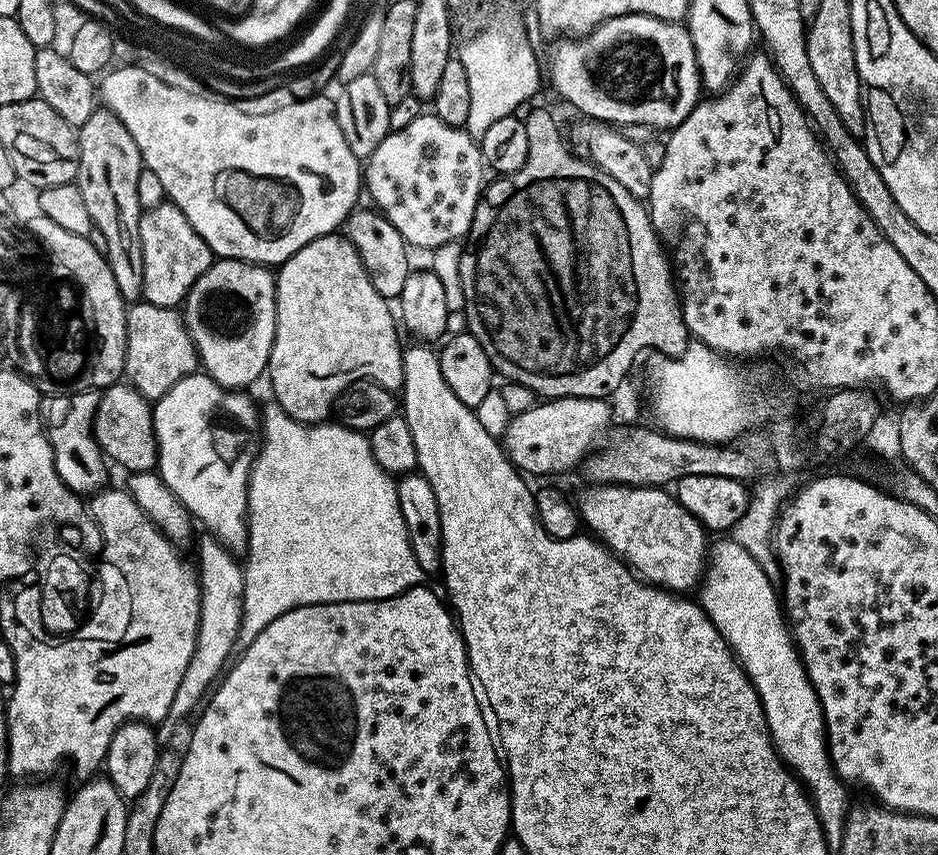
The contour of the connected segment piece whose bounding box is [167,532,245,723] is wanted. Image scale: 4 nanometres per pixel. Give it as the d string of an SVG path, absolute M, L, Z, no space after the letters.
M209 532L202 534L198 542L198 564L200 566L200 568L198 567L198 579L201 586L199 634L196 639L194 654L191 655L190 666L186 666L182 683L178 686L174 701L171 702L171 709L168 712L167 719L169 723L184 719L196 706L198 708L203 703L205 696L211 689L210 684L212 682L214 684L219 679L225 666L229 663L228 658L233 655L238 630L241 629L242 605L245 602L243 565L241 561L237 561L239 559L235 556L235 553L225 547L216 536Z

